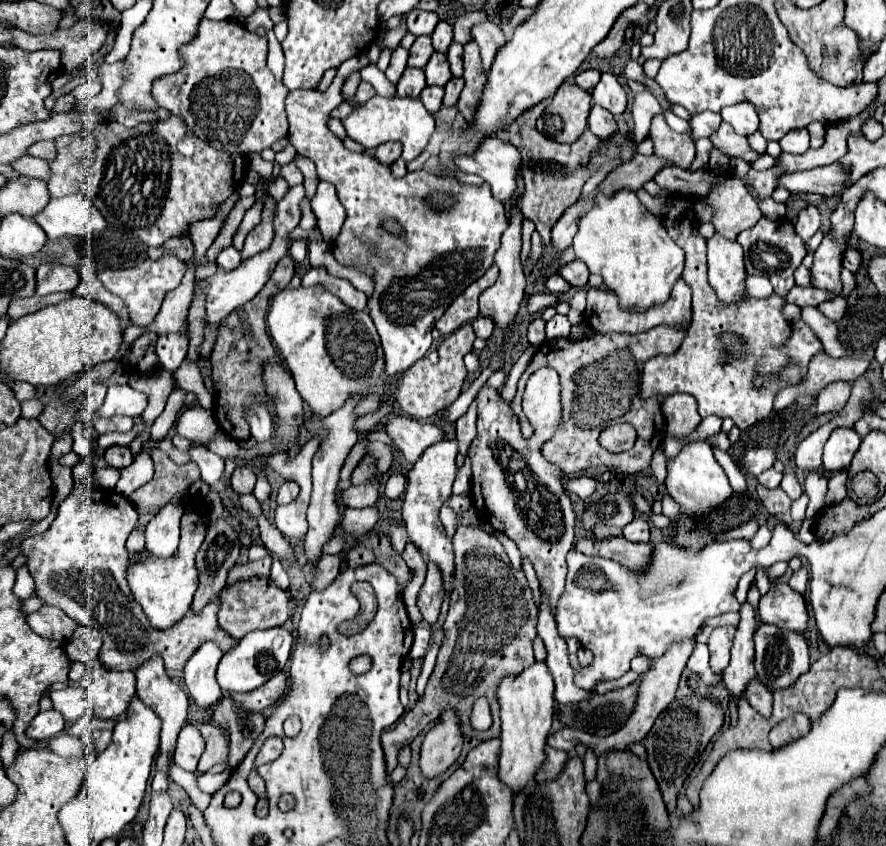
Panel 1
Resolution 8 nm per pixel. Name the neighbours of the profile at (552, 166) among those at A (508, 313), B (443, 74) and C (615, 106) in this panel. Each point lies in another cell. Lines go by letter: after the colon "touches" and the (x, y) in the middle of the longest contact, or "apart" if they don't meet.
A: touches (521, 209)
B: apart
C: apart

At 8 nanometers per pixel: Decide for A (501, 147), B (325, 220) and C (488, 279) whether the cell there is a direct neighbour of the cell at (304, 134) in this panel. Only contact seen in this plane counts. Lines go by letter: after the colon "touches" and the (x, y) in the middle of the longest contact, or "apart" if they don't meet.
A: touches (492, 193)
B: touches (341, 205)
C: touches (461, 294)

